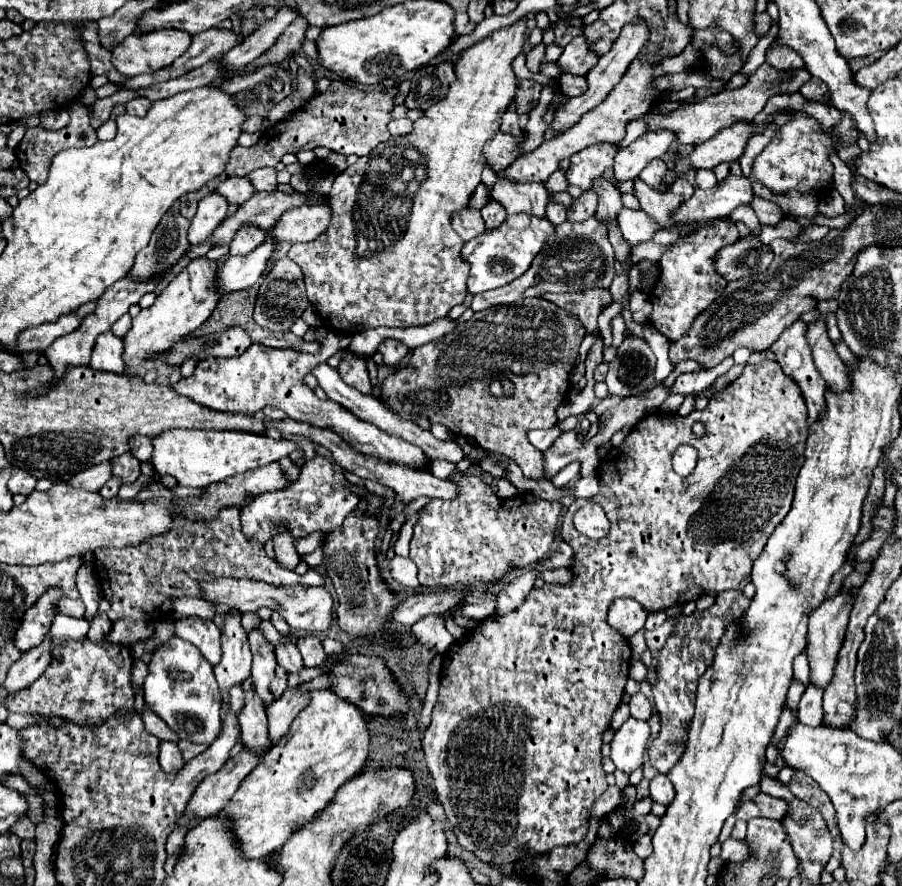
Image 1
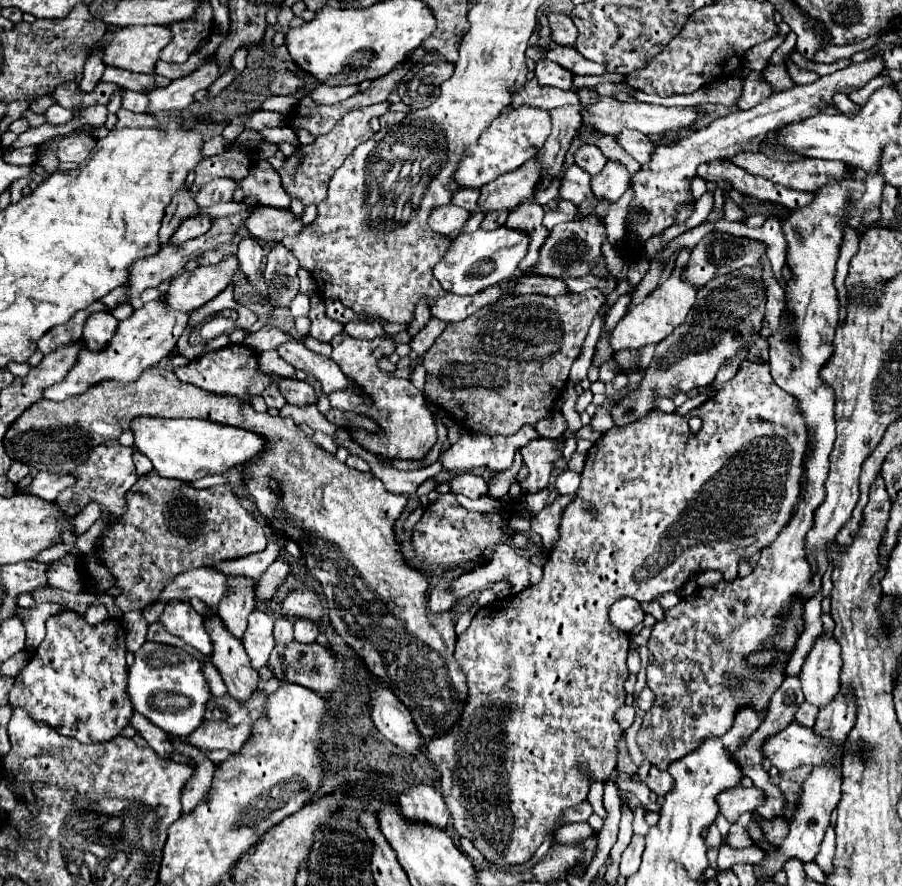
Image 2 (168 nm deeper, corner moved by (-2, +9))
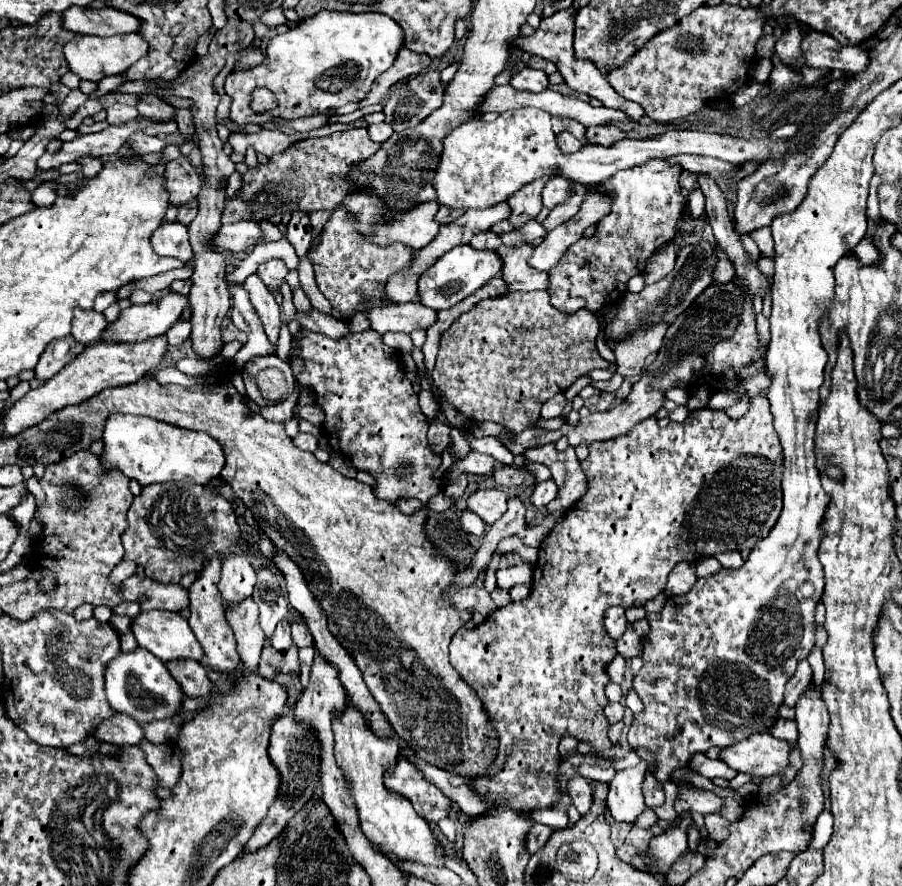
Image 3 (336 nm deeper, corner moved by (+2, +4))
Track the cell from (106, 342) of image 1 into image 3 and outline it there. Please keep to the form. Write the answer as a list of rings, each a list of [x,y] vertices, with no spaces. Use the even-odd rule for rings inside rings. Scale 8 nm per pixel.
[[[74,311],[74,323],[72,323],[72,335],[82,345],[96,343],[102,333],[106,331],[108,321],[102,313],[96,311]]]

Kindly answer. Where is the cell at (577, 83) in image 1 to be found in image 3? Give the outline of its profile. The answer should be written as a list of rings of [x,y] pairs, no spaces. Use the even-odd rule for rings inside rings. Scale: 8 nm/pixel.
[[[524,67],[520,73],[516,73],[512,77],[510,85],[514,89],[538,93],[538,91],[546,91],[550,87],[550,81],[548,81],[548,75],[544,71],[538,71],[538,69],[532,69],[532,67]]]

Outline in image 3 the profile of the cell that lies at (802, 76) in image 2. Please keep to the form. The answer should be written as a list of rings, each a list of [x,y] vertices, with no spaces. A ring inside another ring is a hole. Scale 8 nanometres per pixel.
[[[764,35],[760,41],[758,41],[758,45],[756,45],[756,53],[758,53],[758,57],[772,57],[774,55],[774,43],[776,43],[776,39],[774,39],[774,35]]]

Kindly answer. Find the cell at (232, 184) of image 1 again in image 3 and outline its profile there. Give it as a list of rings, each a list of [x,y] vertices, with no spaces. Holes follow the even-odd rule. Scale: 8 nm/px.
[[[194,199],[194,201],[190,201],[190,203],[186,203],[186,205],[182,205],[182,207],[180,207],[178,221],[180,221],[182,225],[190,225],[190,223],[194,221],[196,213],[198,213],[198,201]]]

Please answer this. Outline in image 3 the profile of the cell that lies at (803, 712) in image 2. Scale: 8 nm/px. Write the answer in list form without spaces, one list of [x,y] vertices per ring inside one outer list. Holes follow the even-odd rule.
[[[778,719],[774,729],[772,729],[772,735],[778,737],[778,739],[786,739],[786,741],[796,741],[798,737],[798,727],[796,727],[796,721],[794,719]]]

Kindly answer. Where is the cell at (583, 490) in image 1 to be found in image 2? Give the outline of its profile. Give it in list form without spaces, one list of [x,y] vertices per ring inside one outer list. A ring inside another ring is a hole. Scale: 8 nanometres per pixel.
[[[570,470],[560,472],[560,474],[556,476],[556,482],[554,482],[556,492],[558,492],[558,494],[574,494],[574,492],[578,490],[578,486],[580,486],[578,478],[580,478],[580,474],[574,474],[574,472],[570,472]]]

